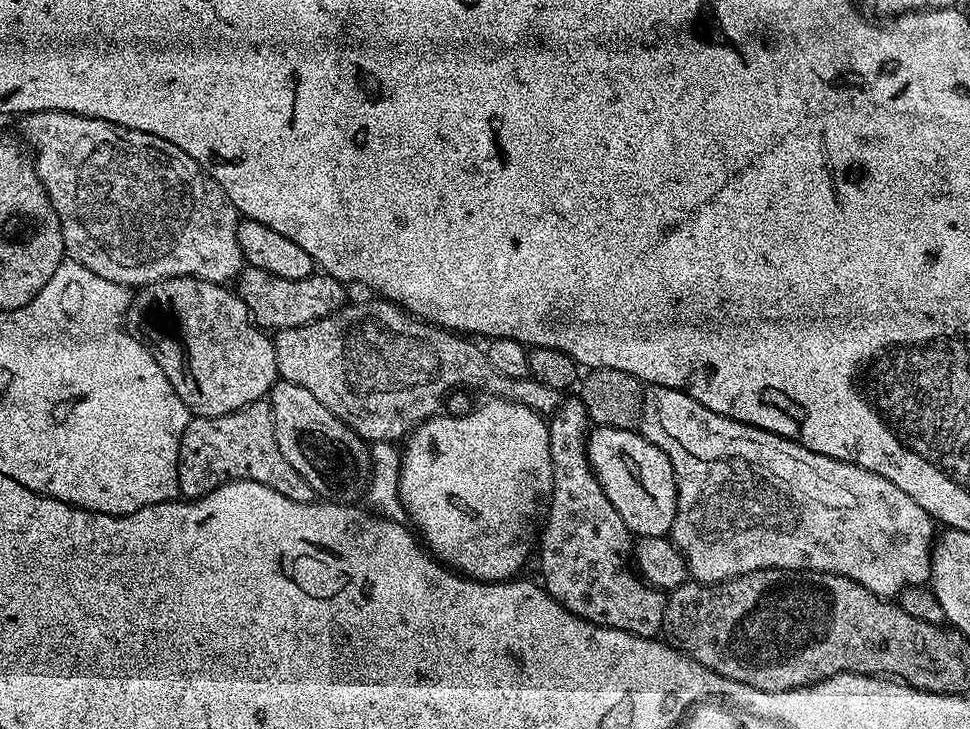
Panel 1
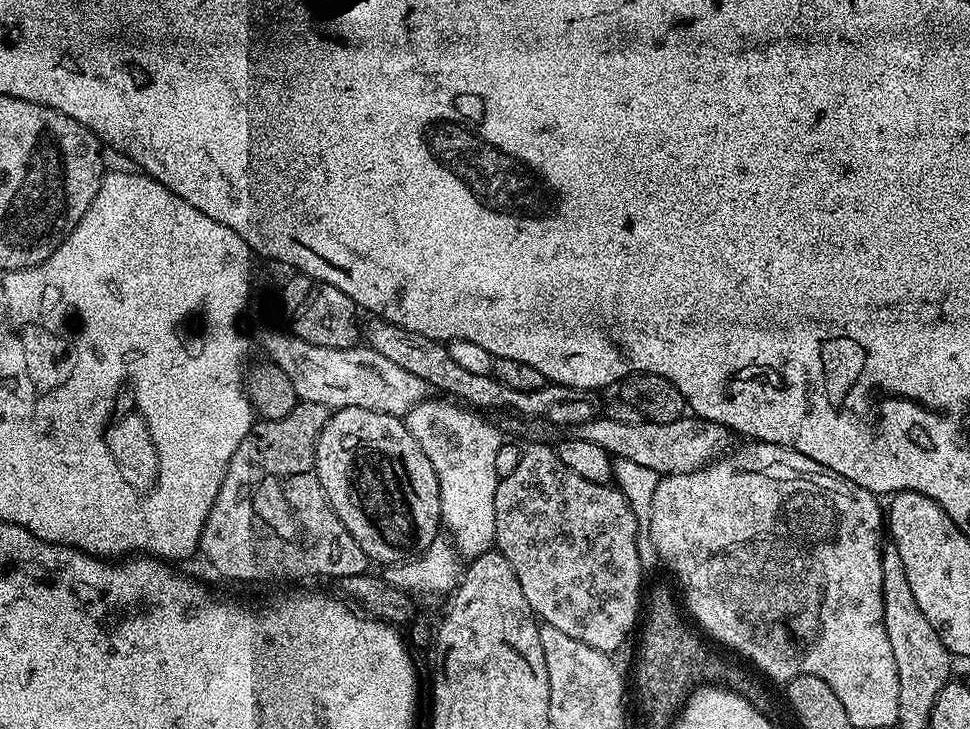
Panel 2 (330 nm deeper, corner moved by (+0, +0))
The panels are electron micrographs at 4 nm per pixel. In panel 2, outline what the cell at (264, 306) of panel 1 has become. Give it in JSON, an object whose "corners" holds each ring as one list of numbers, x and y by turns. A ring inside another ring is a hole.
{"corners":[[380,318,368,328,366,328,366,344,367,347,378,350,378,354,382,354,382,358,390,358,390,362,394,362,394,366,402,366,402,370,410,370,410,374,418,374,418,378,422,378,428,384,429,389,438,391,445,397,451,398,453,401,461,402,463,405,471,406,476,410,484,410,480,408,509,408,512,412,517,412,520,416,525,416,528,420,545,420,548,424,557,424,560,428,575,429,581,424,595,420,598,415,596,404,592,401,593,393,582,388,571,388,565,384,545,383,542,390,534,392,519,392,518,390,510,390,510,386,502,386,502,382,498,382,492,375,486,374,470,374,463,366,458,366,450,358,450,350,447,343,435,340,434,338,426,338,426,334,418,334,414,330,406,330,402,326,392,324,388,320]]}

